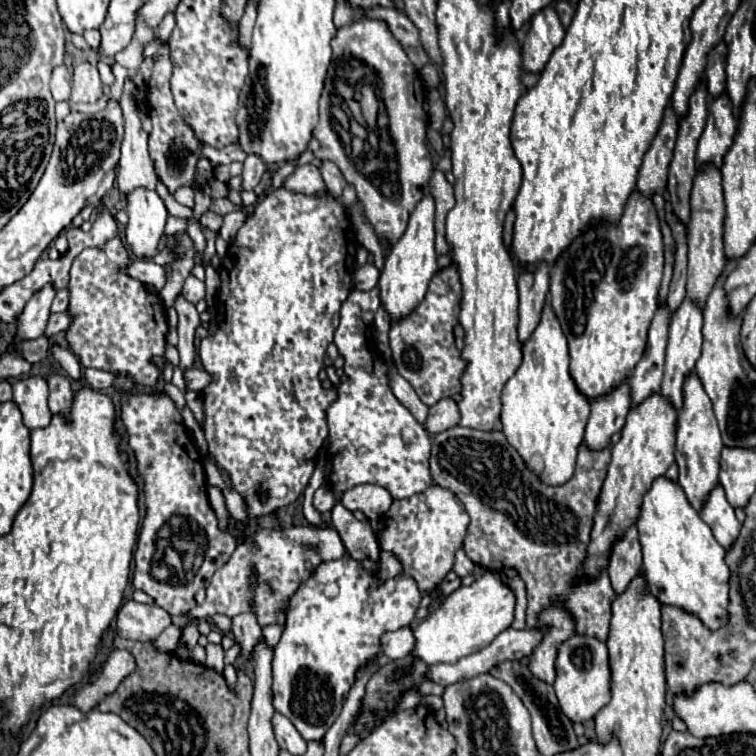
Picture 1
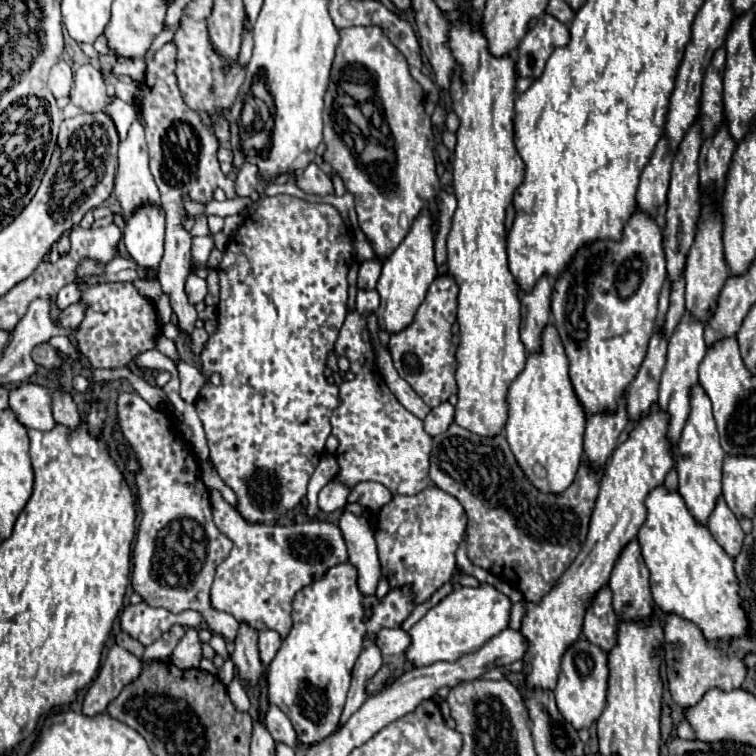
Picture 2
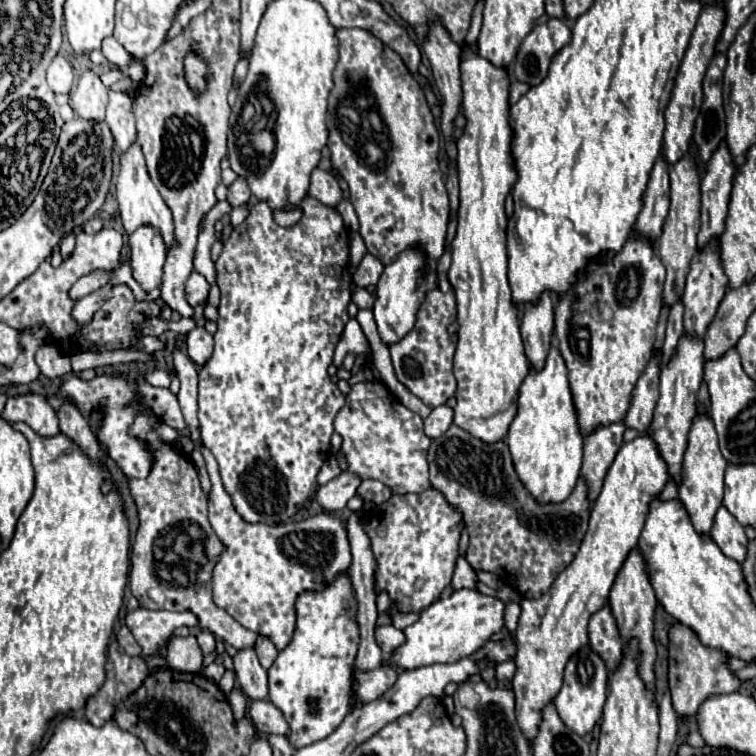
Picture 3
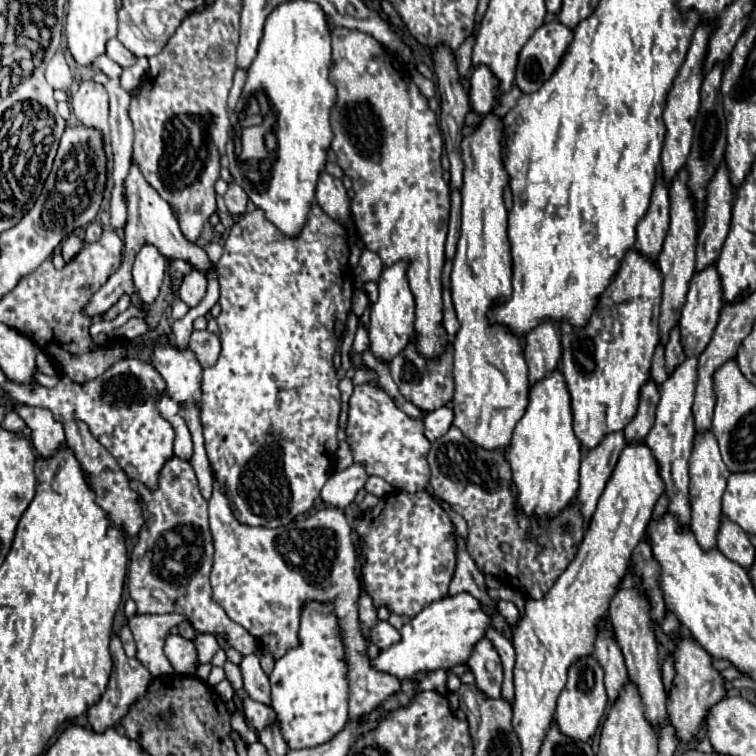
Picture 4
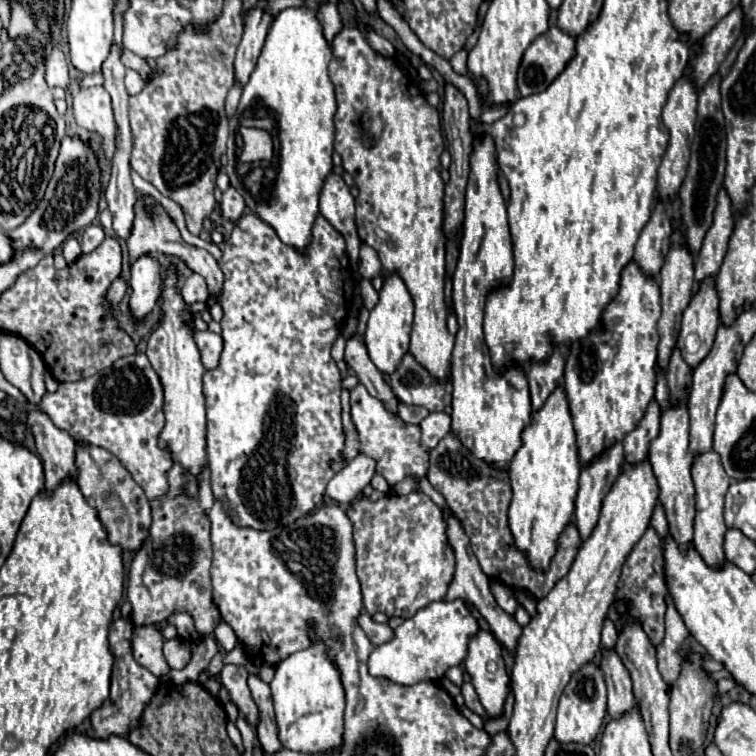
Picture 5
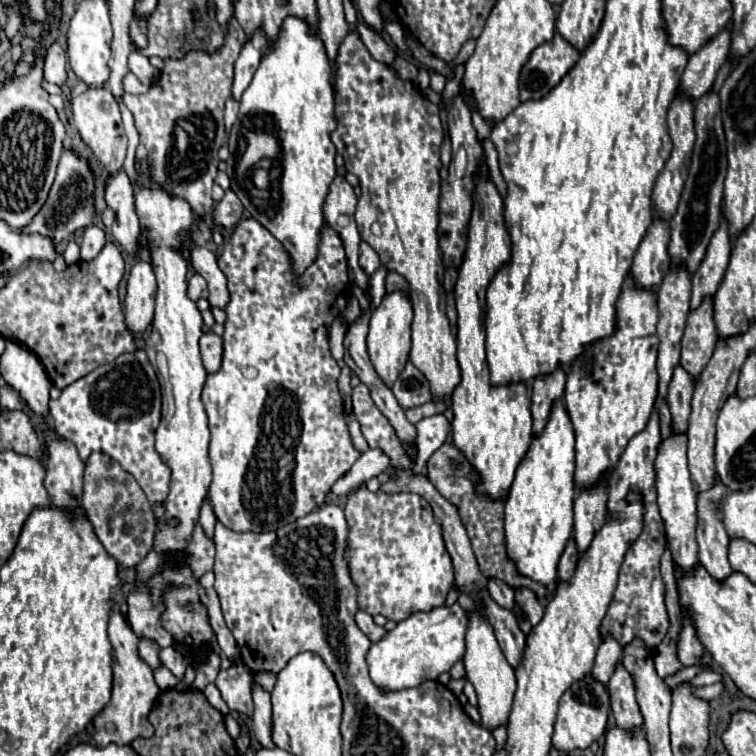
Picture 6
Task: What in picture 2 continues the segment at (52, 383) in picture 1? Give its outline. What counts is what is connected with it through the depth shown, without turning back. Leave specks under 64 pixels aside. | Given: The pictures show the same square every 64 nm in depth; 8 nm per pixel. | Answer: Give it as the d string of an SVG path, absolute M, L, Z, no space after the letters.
M60 390L54 392L52 396L52 412L54 412L54 420L58 424L64 424L68 430L76 430L82 424L82 416L78 414L78 408L72 396Z

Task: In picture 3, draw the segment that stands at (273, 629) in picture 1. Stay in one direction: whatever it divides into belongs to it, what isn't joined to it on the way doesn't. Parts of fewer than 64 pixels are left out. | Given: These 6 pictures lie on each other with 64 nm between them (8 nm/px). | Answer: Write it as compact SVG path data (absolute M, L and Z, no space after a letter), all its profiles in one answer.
M260 636L260 638L258 638L258 642L256 642L256 654L258 654L258 658L260 658L262 668L264 668L264 670L268 670L268 668L272 666L272 662L276 660L278 650L274 648L274 644L272 644L268 638Z

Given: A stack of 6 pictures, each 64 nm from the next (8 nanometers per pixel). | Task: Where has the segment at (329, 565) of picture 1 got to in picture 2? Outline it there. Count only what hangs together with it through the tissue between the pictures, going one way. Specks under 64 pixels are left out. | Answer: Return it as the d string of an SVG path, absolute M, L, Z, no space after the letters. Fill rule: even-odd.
M346 562L340 566L334 566L326 572L326 576L306 588L302 588L294 598L294 610L292 610L292 630L288 638L282 642L276 658L272 660L270 678L268 678L268 702L278 706L292 722L298 734L300 744L316 744L330 736L338 724L340 724L340 712L344 710L344 700L350 688L350 676L352 666L362 650L362 638L368 634L370 638L376 638L380 628L398 628L408 614L414 610L412 594L408 588L404 590L390 590L384 602L378 602L374 598L364 598L356 586L356 568ZM372 606L372 618L364 622L364 608Z

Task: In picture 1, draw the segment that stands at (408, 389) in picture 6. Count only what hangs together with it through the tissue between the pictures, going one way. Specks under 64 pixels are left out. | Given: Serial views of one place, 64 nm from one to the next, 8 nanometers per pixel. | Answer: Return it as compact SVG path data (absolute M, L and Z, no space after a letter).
M448 266L432 278L426 298L414 308L414 312L390 328L392 360L400 376L404 376L420 400L426 406L434 406L442 398L450 398L460 392L460 374L466 362L460 358L460 350L454 346L452 328L458 322L460 312L460 278L456 266Z

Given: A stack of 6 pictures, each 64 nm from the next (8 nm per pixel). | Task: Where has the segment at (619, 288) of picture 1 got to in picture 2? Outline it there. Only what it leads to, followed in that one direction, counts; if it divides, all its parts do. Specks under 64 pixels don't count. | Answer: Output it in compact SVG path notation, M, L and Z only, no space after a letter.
M638 210L624 226L624 236L620 242L604 240L584 246L578 250L568 270L556 280L552 292L552 324L564 344L570 362L570 380L586 416L616 408L616 400L624 396L632 376L640 370L648 350L648 340L656 330L654 322L658 314L658 296L664 280L666 258L662 250L662 230L652 218Z

